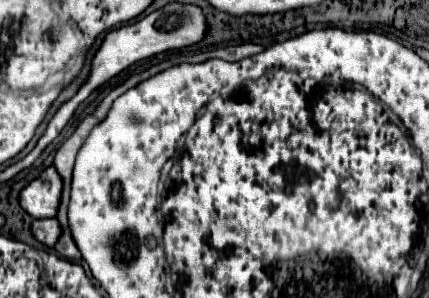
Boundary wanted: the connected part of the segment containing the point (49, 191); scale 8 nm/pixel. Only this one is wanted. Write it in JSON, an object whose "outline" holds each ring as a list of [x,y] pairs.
{"outline":[[[48,167],[38,179],[34,179],[20,193],[20,205],[34,219],[56,217],[62,193],[62,177],[54,167]]]}

